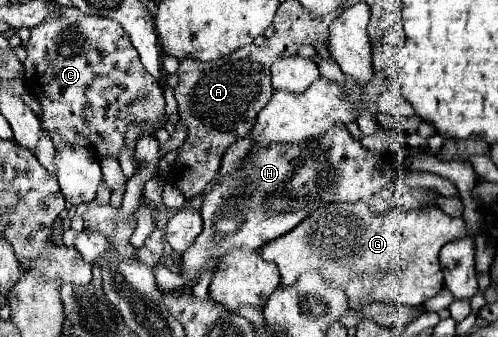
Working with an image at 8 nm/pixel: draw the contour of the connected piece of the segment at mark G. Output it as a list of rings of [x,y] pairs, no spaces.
[[[362,201],[356,203],[328,203],[314,213],[310,213],[302,223],[280,235],[276,241],[268,241],[260,247],[260,255],[266,261],[274,261],[280,271],[280,285],[292,283],[312,283],[314,273],[322,273],[332,287],[340,287],[350,303],[382,301],[392,305],[422,305],[426,299],[440,293],[444,287],[442,269],[440,269],[440,249],[456,239],[466,237],[466,225],[460,217],[450,217],[438,207],[424,207],[414,211],[390,209],[382,215],[370,213],[368,205]]]

